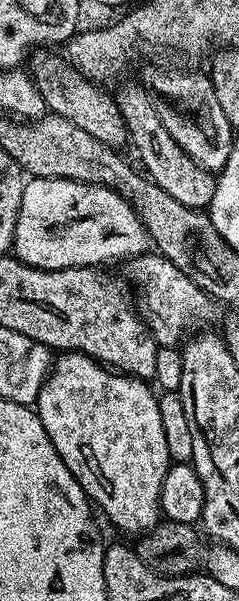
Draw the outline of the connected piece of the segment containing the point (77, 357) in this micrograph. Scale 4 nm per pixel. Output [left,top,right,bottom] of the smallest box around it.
[37,352,173,538]

